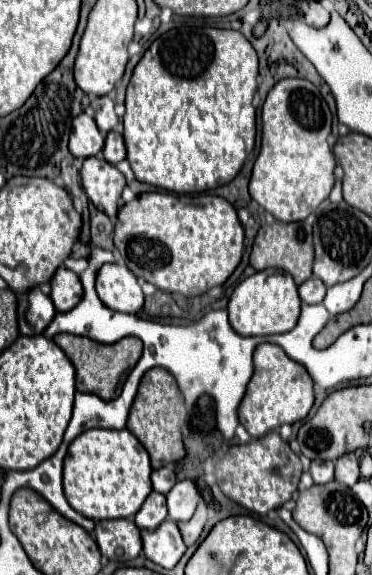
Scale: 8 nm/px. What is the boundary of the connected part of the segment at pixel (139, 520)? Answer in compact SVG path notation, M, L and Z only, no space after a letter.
M152 492L140 512L134 516L134 522L140 530L156 530L158 524L166 518L166 496Z

